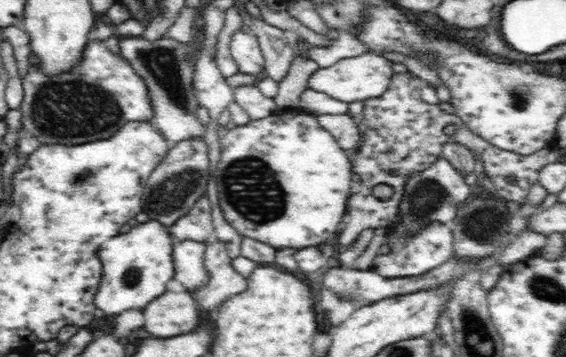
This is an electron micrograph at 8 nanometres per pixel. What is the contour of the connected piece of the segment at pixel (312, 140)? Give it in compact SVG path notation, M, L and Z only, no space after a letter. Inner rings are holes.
M284 111L284 115L274 113L264 119L251 119L234 129L218 125L217 133L221 150L216 184L218 197L222 195L218 201L224 218L241 236L276 249L297 250L328 241L346 211L353 171L347 150L338 145L336 138L323 129L314 115L290 115L290 111Z

